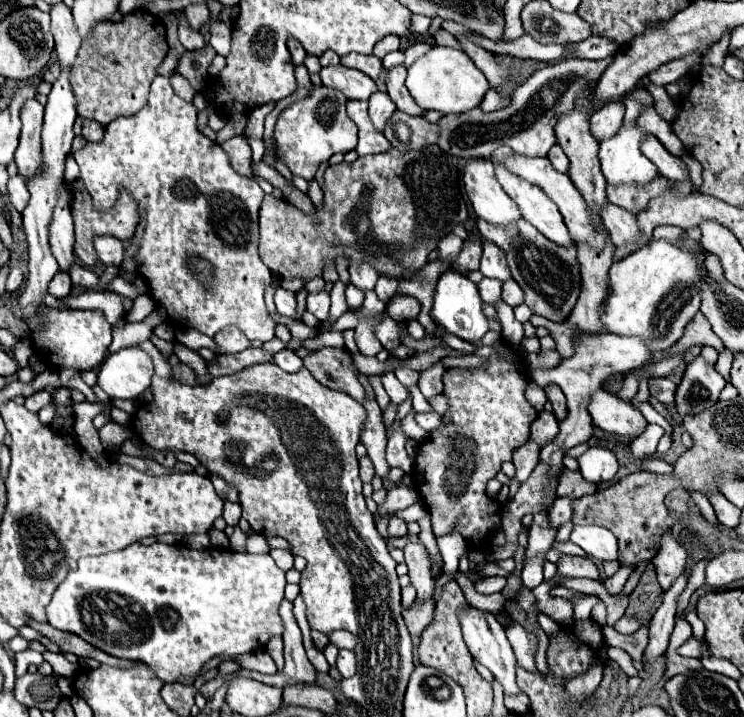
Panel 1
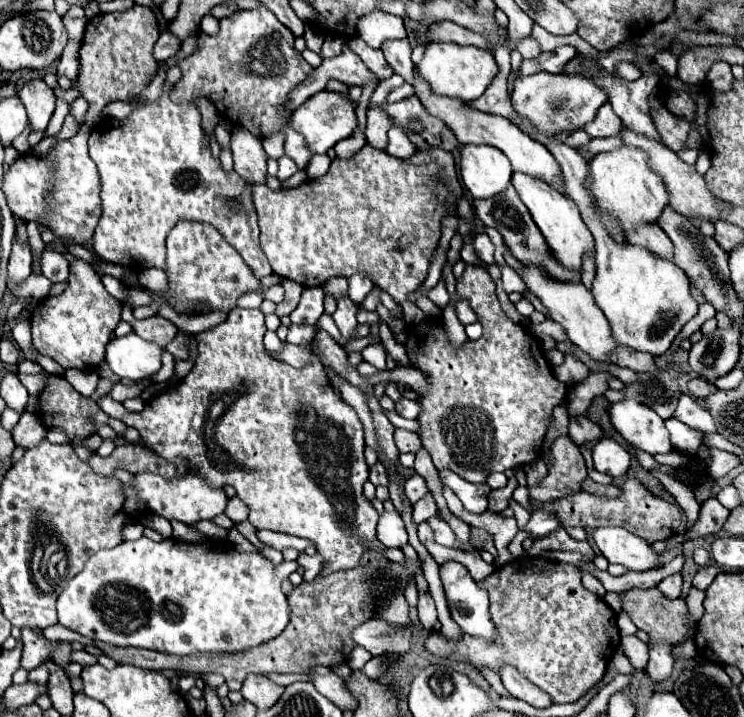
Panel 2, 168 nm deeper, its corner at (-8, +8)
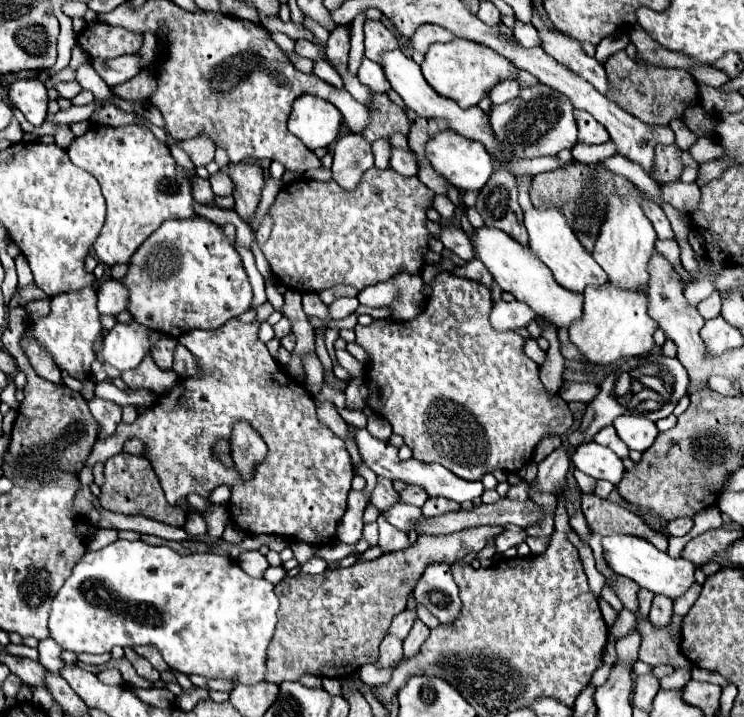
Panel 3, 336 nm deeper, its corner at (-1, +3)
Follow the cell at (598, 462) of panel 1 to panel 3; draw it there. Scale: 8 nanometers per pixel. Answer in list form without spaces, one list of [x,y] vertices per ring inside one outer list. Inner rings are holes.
[[[597,442],[581,444],[575,450],[575,454],[571,456],[571,462],[581,472],[585,472],[597,480],[607,480],[615,486],[621,482],[621,478],[625,474],[621,458],[613,450],[597,444]]]

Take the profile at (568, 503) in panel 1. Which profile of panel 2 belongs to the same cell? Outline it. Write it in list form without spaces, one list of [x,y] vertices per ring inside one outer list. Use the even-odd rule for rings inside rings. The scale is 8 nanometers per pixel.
[[[532,513],[530,521],[526,523],[526,527],[522,531],[526,531],[532,539],[536,539],[536,537],[544,537],[546,533],[550,533],[558,527],[560,527],[560,523],[556,521],[556,517],[548,515],[548,513]]]

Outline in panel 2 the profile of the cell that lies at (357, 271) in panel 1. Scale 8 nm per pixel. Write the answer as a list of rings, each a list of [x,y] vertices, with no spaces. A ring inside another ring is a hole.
[[[356,273],[356,275],[352,275],[350,279],[350,289],[348,289],[348,297],[356,303],[356,305],[360,305],[362,301],[364,301],[364,297],[372,291],[372,279],[370,277],[364,277],[362,273]]]

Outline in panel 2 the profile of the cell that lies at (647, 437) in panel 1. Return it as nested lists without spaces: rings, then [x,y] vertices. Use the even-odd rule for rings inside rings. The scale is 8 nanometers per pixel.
[[[681,395],[673,417],[691,428],[700,429],[706,433],[717,433],[716,425],[710,413],[699,406],[696,400],[689,395]]]

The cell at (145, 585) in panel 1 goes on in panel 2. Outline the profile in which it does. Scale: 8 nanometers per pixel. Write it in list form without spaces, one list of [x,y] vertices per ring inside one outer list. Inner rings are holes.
[[[140,537],[136,541],[124,541],[112,549],[102,549],[98,553],[94,553],[86,567],[66,585],[66,589],[60,593],[58,597],[58,623],[64,625],[66,629],[72,629],[88,639],[94,641],[104,641],[110,645],[118,645],[118,647],[142,647],[142,649],[156,649],[162,653],[170,653],[170,655],[196,655],[196,653],[242,653],[244,649],[252,649],[260,643],[266,643],[274,637],[278,637],[286,623],[288,623],[288,601],[286,595],[280,589],[280,581],[282,581],[282,573],[292,573],[298,568],[298,562],[284,561],[280,565],[274,565],[270,559],[262,557],[262,555],[248,555],[248,553],[238,553],[230,543],[220,543],[220,541],[212,541],[212,545],[202,543],[202,545],[194,545],[194,543],[184,543],[178,539],[164,539],[160,543],[148,539],[148,537]]]

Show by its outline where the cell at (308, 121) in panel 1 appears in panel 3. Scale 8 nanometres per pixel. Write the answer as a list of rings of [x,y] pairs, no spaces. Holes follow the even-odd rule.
[[[301,96],[293,104],[289,130],[309,148],[327,148],[341,132],[343,116],[327,100],[319,96]]]

